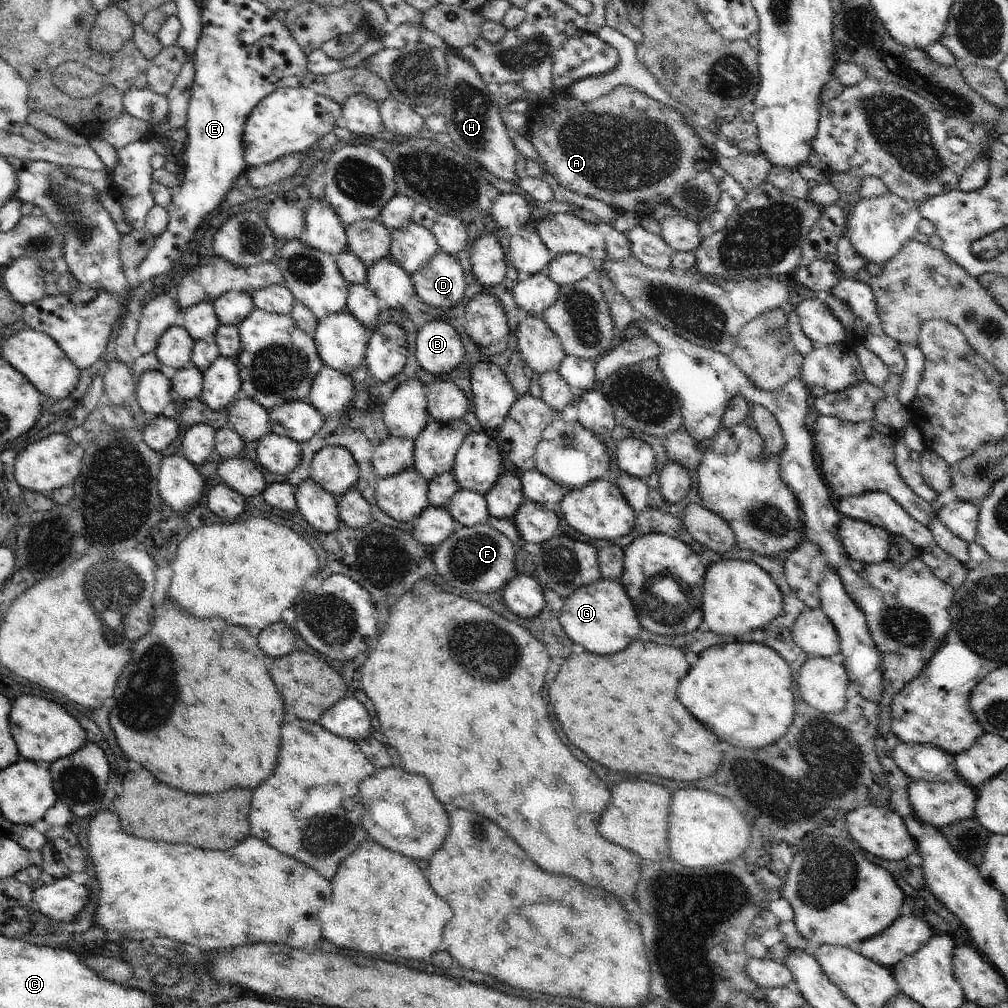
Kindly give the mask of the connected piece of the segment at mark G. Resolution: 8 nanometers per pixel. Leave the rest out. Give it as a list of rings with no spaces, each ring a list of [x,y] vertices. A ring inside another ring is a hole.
[[[602,578],[592,582],[592,584],[586,584],[586,586],[578,588],[565,599],[564,606],[562,606],[559,614],[559,620],[570,640],[573,640],[576,644],[581,644],[588,652],[594,652],[594,654],[614,654],[614,652],[620,652],[632,640],[637,640],[637,636],[642,630],[634,603],[626,594],[622,583],[618,580]]]

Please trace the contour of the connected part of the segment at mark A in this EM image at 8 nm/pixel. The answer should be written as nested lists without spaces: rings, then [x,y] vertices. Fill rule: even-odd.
[[[616,86],[606,96],[591,102],[581,102],[571,91],[555,97],[548,108],[533,113],[526,136],[539,156],[546,160],[546,172],[572,192],[595,198],[622,212],[644,216],[656,206],[668,203],[680,186],[692,180],[698,172],[710,170],[717,162],[715,152],[702,142],[680,110],[662,104],[632,86]]]

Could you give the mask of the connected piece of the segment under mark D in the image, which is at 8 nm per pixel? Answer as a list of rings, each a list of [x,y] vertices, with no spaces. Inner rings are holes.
[[[441,249],[410,278],[415,294],[434,308],[454,308],[467,288],[458,256]]]

